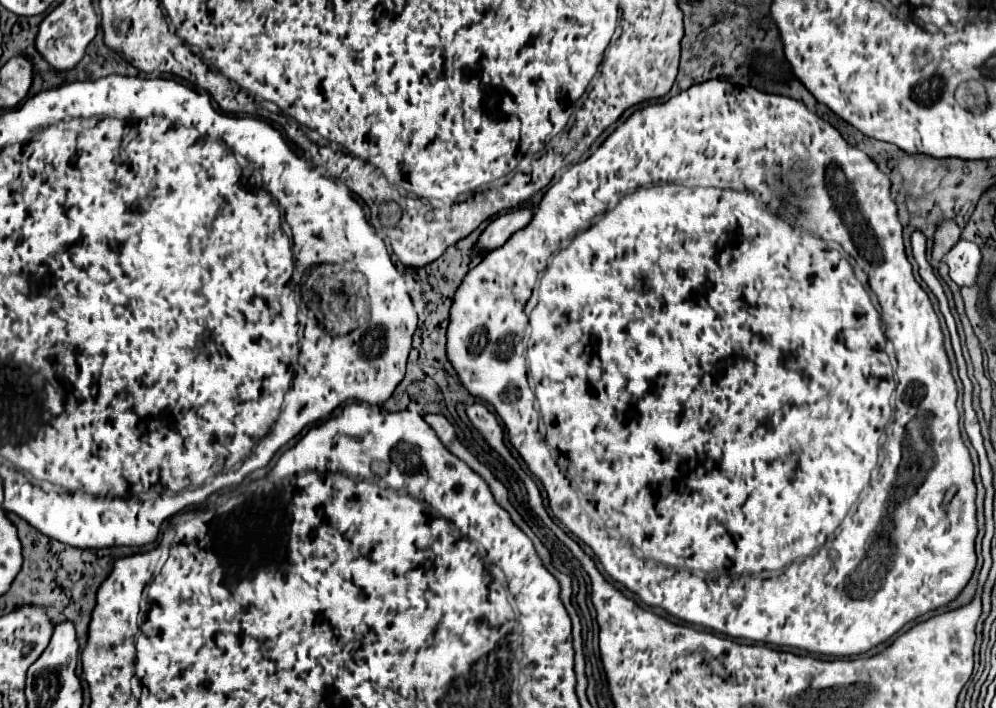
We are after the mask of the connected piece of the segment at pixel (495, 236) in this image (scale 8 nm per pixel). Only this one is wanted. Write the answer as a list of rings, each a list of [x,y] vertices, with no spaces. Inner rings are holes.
[[[518,209],[514,213],[506,213],[502,217],[498,217],[496,221],[492,221],[486,231],[480,235],[480,241],[478,241],[478,247],[482,249],[496,249],[500,245],[506,243],[508,237],[512,237],[516,231],[524,229],[530,221],[532,221],[532,209]]]

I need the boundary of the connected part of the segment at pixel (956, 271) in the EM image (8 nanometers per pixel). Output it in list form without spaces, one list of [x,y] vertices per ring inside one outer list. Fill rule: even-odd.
[[[960,239],[952,249],[946,253],[946,265],[950,267],[950,279],[960,287],[972,287],[978,277],[978,265],[980,265],[980,249]]]

